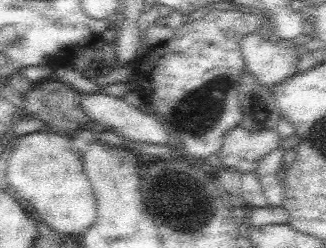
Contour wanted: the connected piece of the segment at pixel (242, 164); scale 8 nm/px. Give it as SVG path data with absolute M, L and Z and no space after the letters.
M238 125L227 131L218 156L226 167L250 173L255 171L268 153L278 149L280 143L282 138L277 129L262 129L254 133Z

